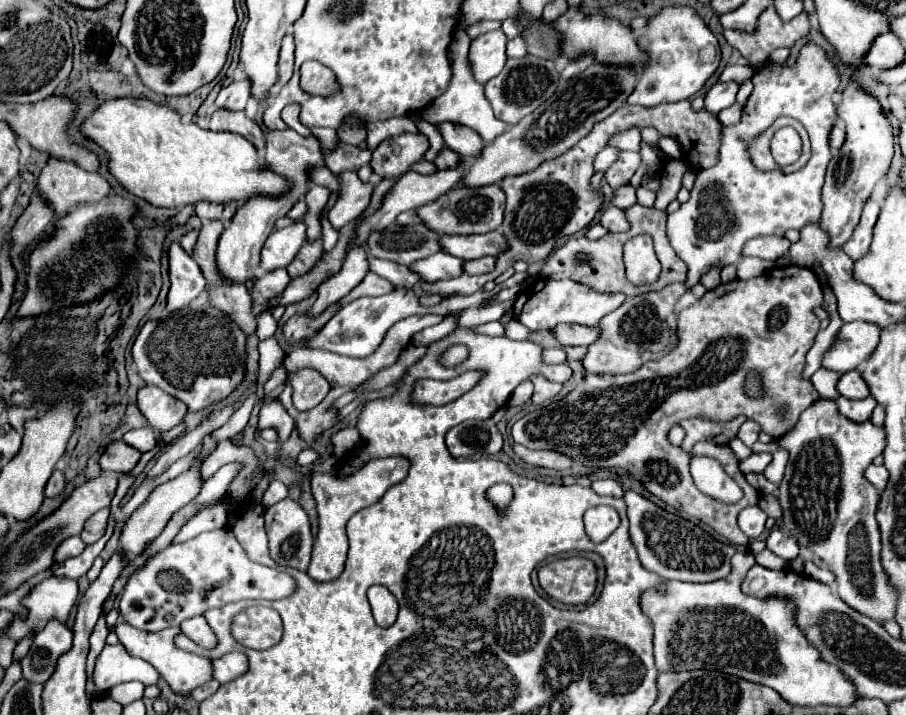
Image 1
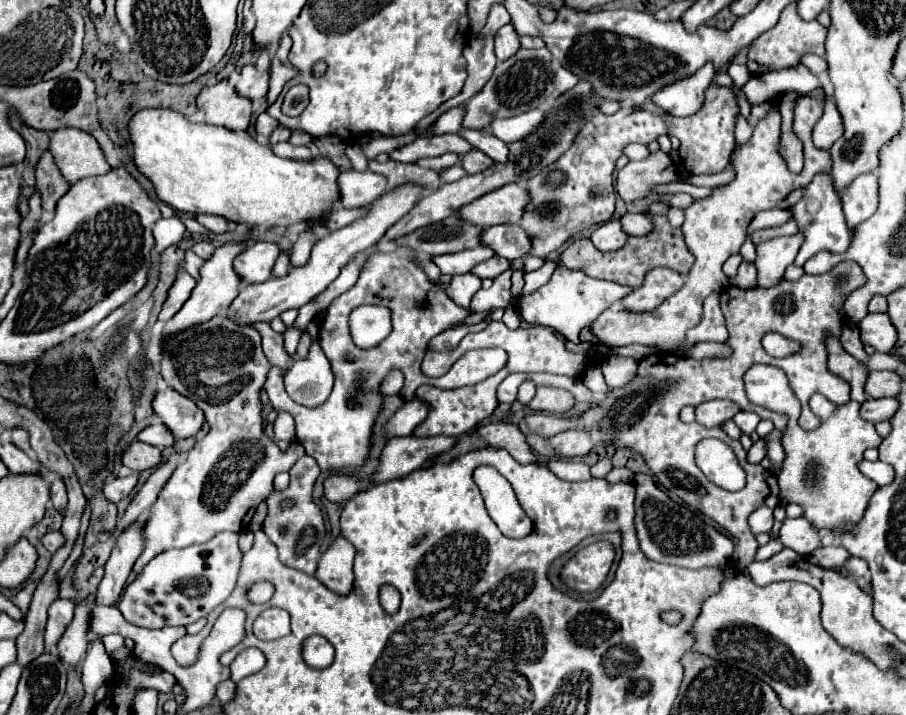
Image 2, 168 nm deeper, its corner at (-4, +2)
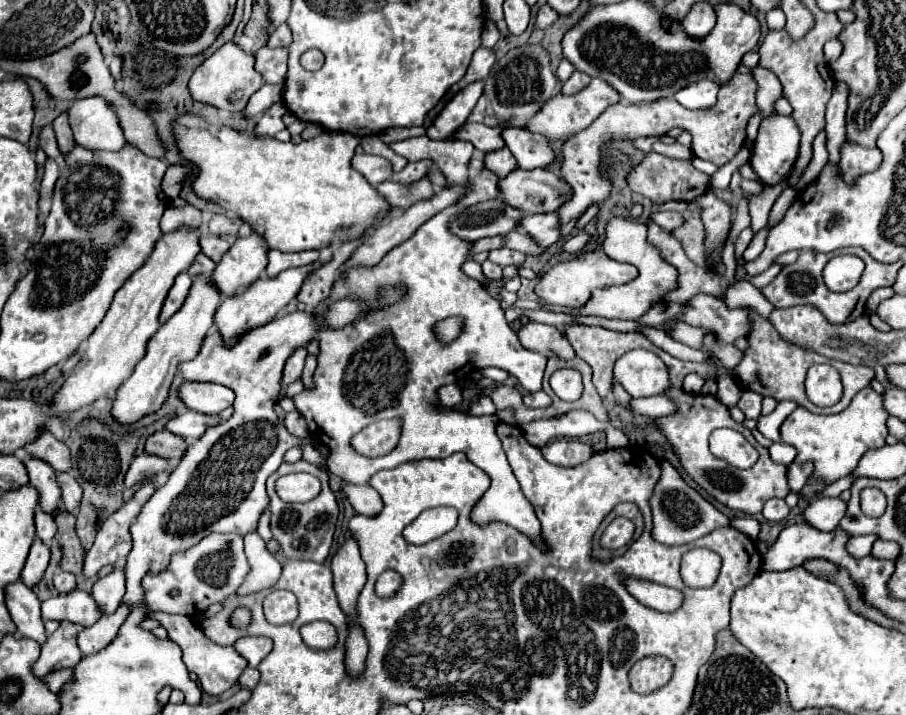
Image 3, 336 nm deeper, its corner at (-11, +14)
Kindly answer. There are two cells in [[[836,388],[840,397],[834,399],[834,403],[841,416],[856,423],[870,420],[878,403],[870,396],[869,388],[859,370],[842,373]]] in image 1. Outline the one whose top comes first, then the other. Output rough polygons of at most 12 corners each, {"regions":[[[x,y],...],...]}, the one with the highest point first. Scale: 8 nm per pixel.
{"regions":[[[859,370],[842,373],[840,396],[858,400],[870,396]],[[840,396],[841,416],[856,423],[870,420],[878,405],[872,396],[858,400]]]}

